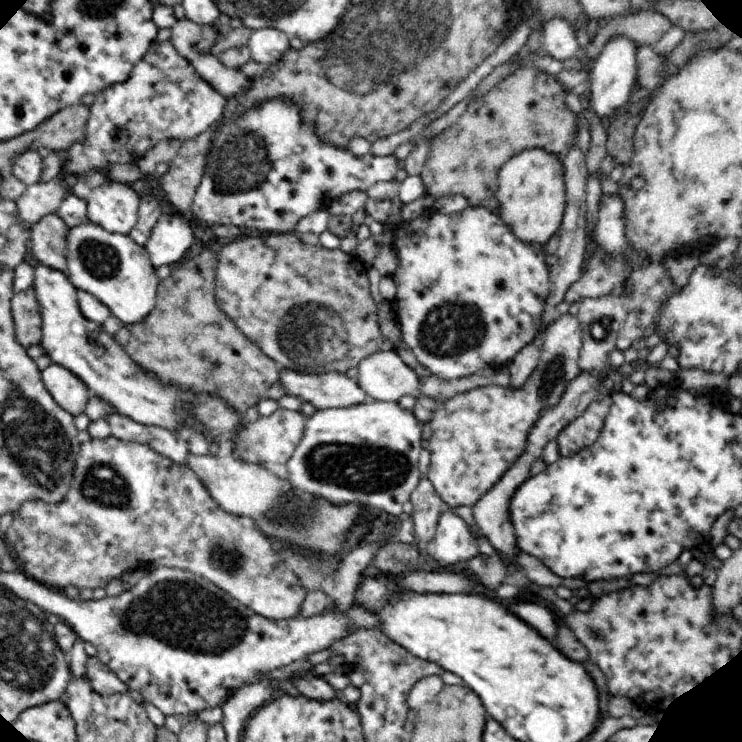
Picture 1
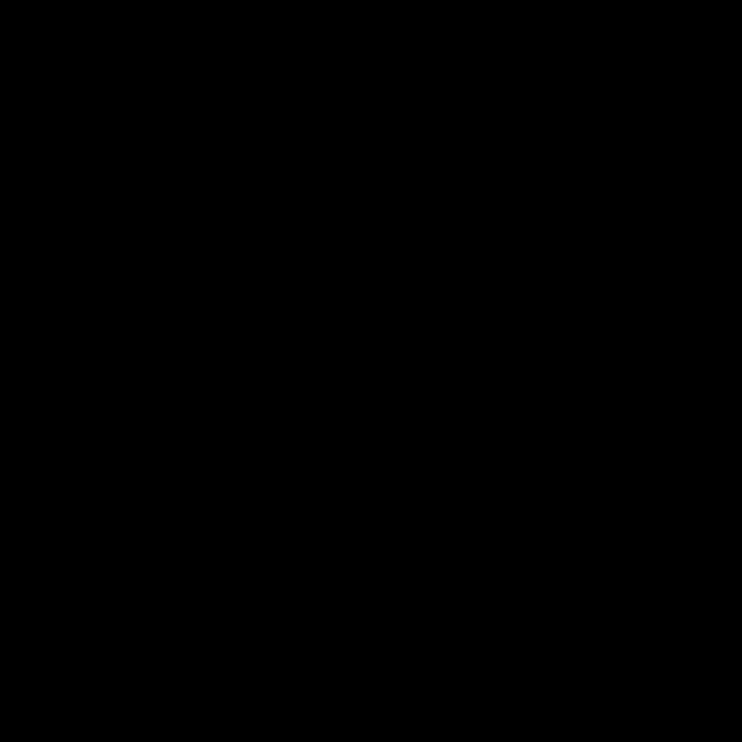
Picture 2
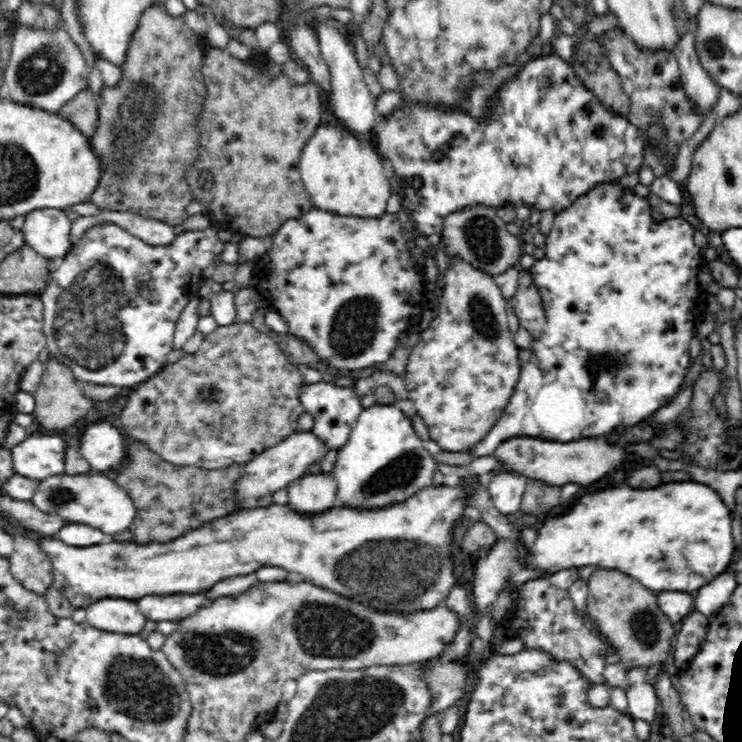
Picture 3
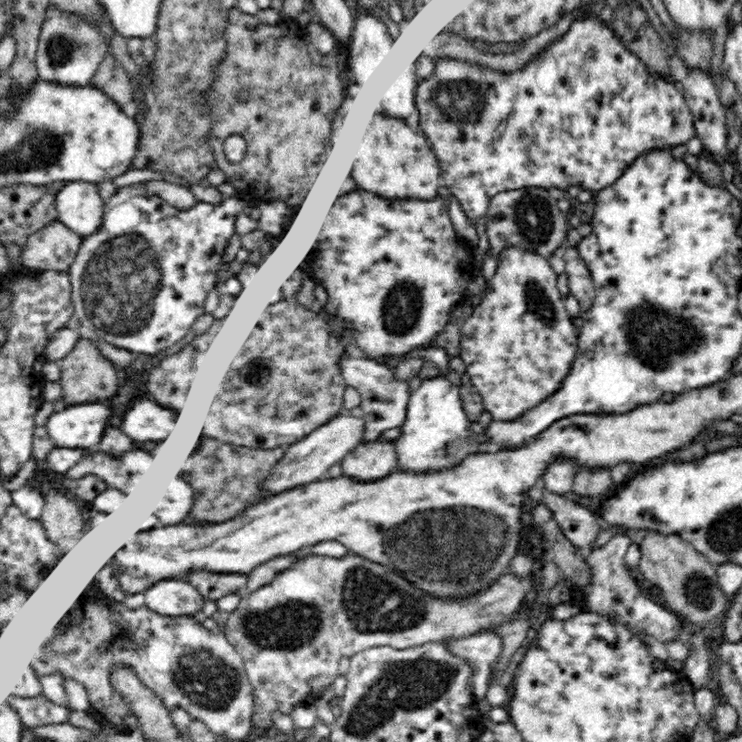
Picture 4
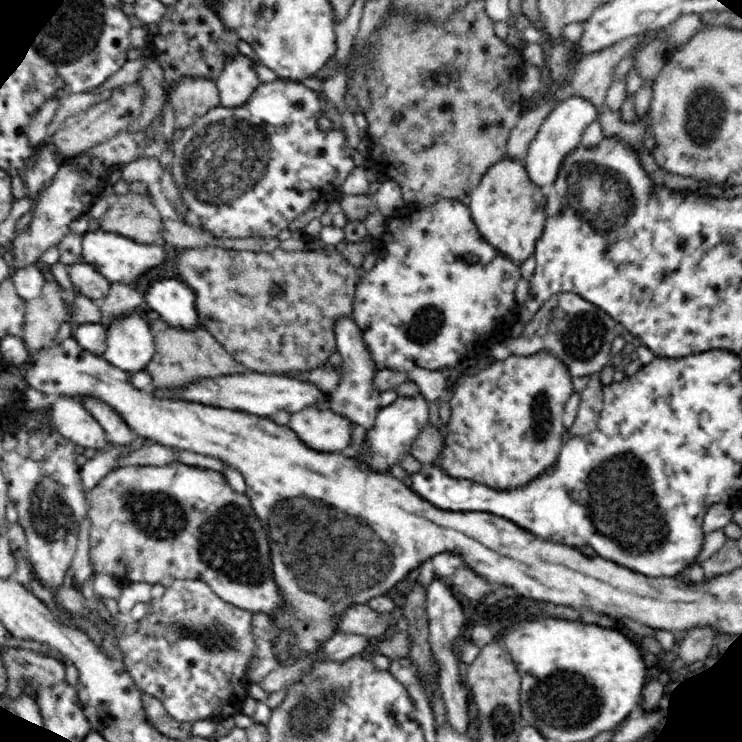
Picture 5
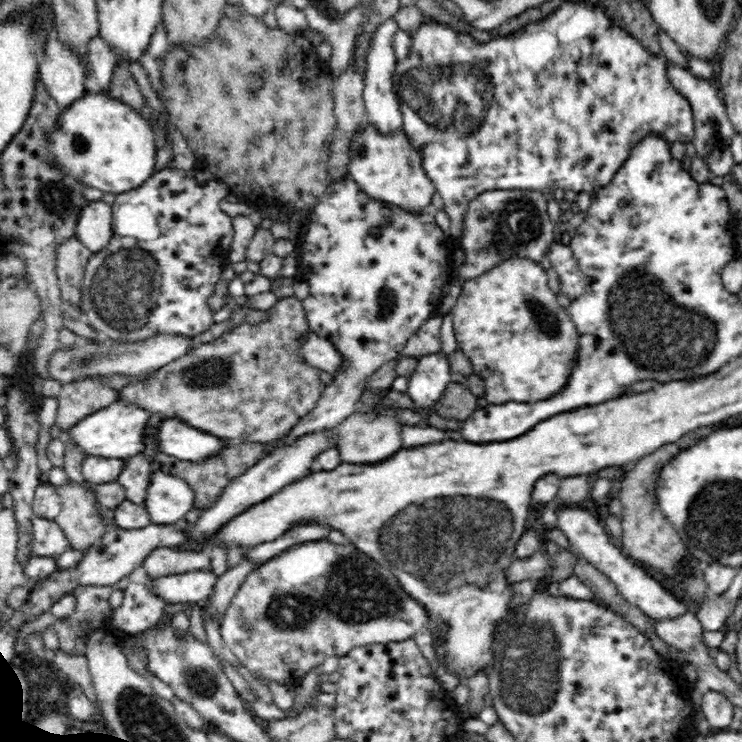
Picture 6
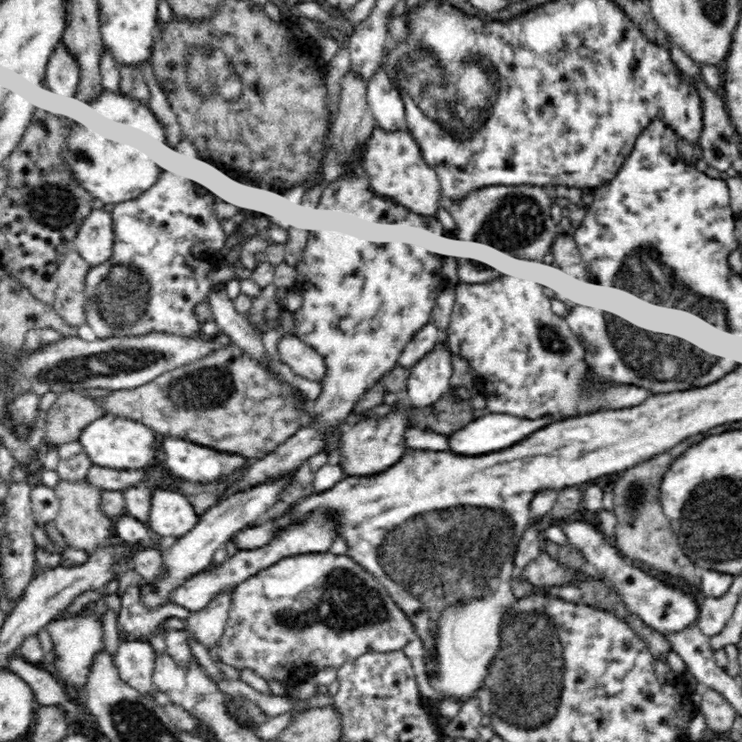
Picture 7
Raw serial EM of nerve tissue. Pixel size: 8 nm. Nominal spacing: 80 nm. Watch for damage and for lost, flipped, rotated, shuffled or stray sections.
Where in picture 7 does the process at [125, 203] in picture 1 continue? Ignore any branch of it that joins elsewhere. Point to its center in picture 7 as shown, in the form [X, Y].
[113, 442]

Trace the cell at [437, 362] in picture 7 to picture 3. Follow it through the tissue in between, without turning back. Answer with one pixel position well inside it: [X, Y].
[384, 462]

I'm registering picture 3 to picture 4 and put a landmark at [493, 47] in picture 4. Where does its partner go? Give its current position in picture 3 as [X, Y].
[449, 73]

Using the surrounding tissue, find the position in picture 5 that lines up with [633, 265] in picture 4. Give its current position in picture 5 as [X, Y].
[641, 432]

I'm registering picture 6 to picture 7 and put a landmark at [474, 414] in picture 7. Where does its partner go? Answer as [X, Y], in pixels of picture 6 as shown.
[477, 405]

